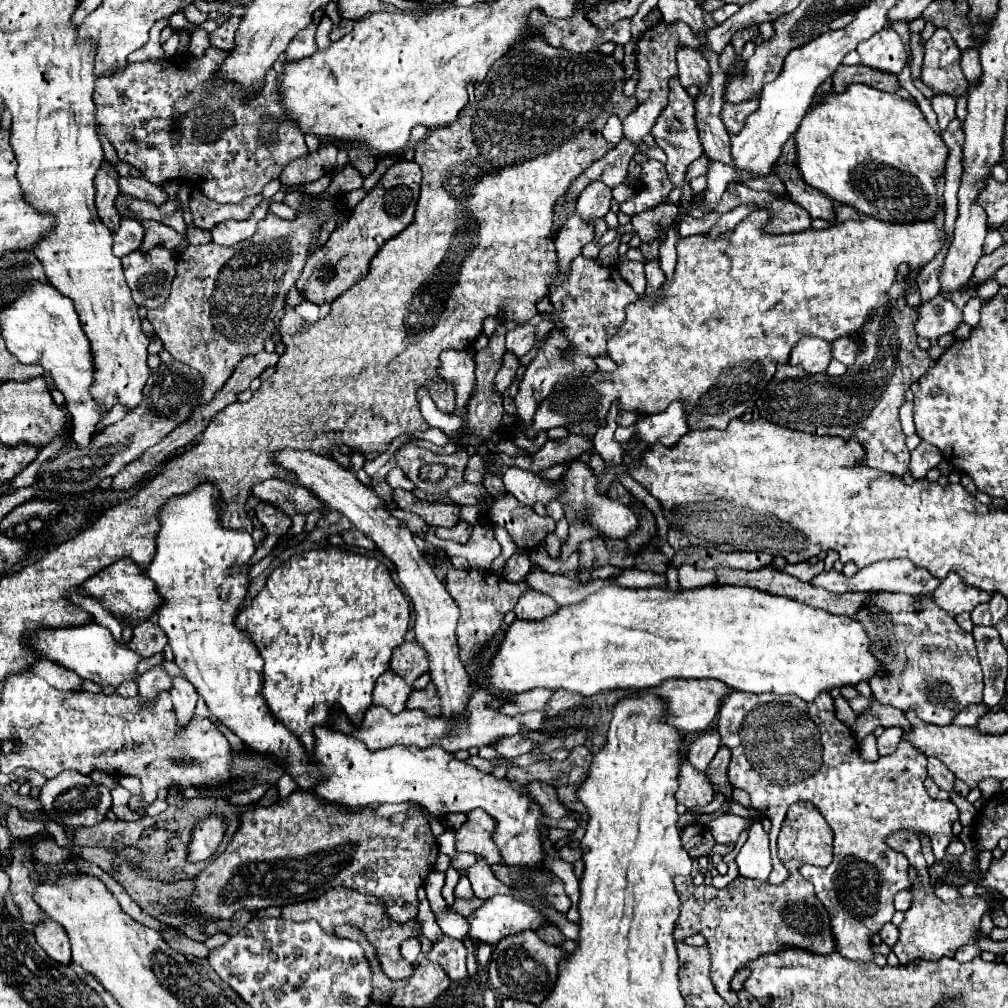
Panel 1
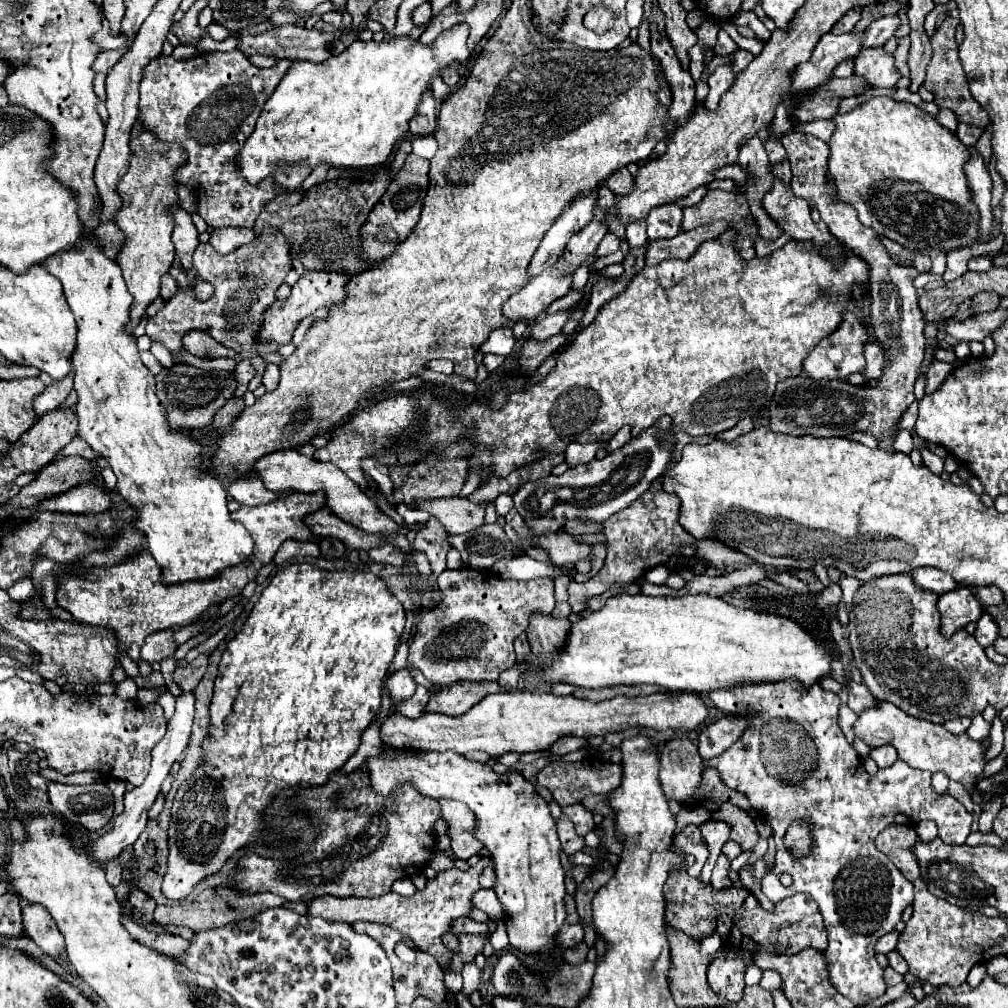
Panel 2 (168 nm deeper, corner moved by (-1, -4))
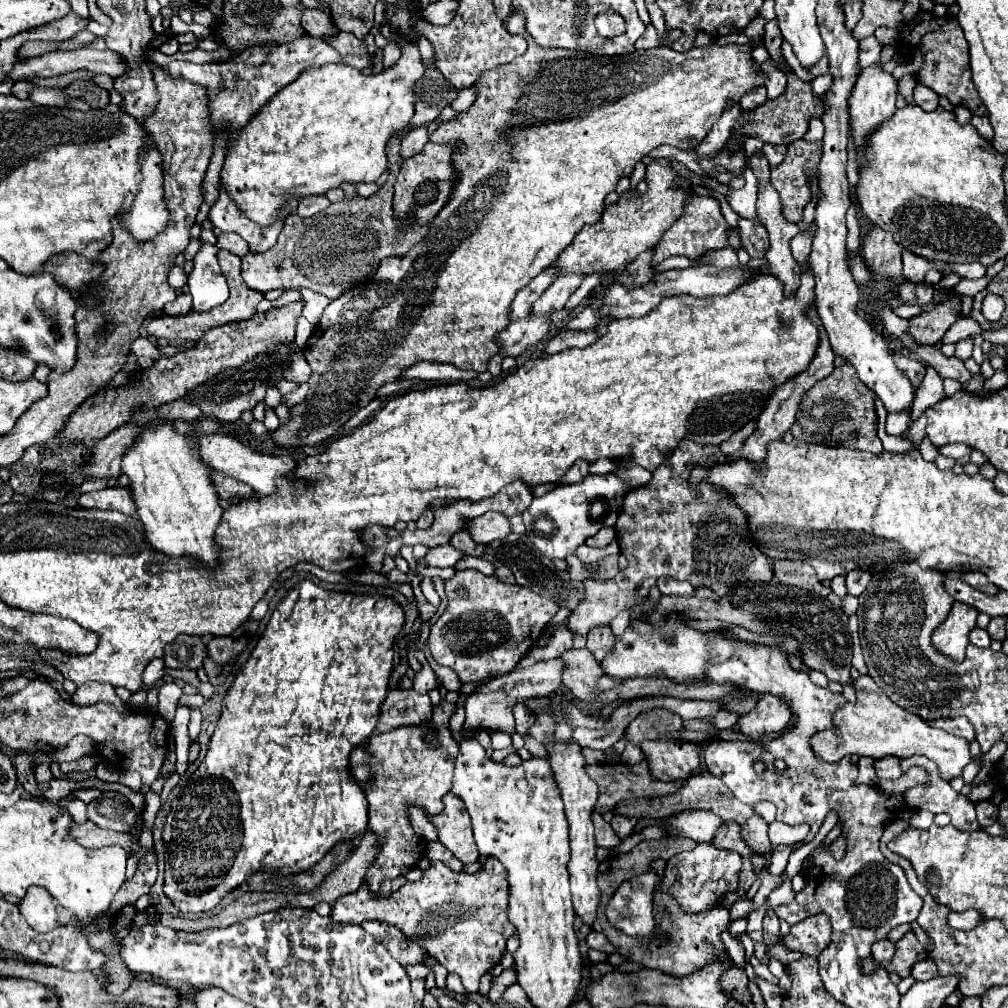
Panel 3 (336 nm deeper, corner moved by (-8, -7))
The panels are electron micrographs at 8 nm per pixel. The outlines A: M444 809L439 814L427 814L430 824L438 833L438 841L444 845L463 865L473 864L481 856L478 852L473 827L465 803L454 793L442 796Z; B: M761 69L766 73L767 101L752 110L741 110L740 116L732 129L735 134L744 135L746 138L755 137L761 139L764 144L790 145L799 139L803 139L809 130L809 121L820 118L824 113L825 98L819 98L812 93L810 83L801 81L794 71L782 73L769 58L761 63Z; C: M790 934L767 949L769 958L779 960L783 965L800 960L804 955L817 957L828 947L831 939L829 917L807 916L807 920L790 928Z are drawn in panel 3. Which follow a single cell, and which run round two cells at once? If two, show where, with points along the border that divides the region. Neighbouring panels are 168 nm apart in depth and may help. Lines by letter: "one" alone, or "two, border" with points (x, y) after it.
A: one
B: two, border (787, 74), (784, 92), (775, 98), (767, 99)
C: two, border (781, 939), (791, 950), (797, 950), (803, 955)

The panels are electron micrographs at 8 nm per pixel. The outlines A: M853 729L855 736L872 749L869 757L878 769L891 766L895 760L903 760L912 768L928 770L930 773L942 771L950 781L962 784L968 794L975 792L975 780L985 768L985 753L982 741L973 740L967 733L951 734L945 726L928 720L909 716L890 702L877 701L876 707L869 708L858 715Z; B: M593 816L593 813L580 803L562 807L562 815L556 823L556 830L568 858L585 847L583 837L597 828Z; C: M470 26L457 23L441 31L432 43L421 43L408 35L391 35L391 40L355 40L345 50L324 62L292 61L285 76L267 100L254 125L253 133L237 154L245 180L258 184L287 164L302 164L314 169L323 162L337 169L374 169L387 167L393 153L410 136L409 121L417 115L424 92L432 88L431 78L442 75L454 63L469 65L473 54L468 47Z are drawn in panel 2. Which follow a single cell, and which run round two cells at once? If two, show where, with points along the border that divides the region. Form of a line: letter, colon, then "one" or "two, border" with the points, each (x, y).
A: two, border (872, 749), (888, 743), (894, 748), (898, 758)
B: two, border (562, 815), (571, 822), (574, 829), (582, 837)
C: one

